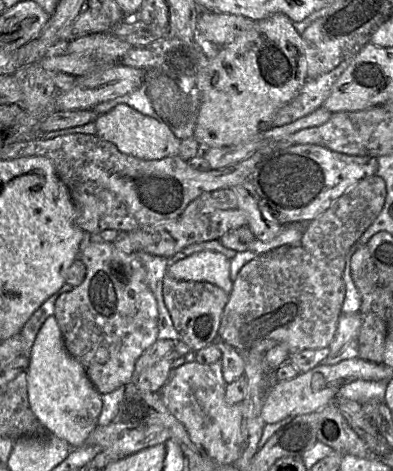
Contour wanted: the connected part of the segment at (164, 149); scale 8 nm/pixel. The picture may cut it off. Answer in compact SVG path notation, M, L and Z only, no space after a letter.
M118 104L107 113L99 115L94 123L97 135L113 143L124 154L144 160L178 156L181 140L165 124L140 113L127 104Z

